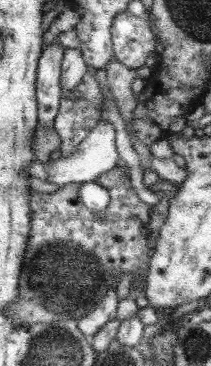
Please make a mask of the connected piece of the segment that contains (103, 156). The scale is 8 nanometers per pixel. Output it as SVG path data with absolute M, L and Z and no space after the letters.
M103 119L92 131L91 134L81 142L75 152L70 155L61 154L56 160L49 160L45 164L48 174L47 181L57 186L67 186L73 182L90 183L97 180L98 176L113 170L113 167L120 164L113 143L113 126Z

